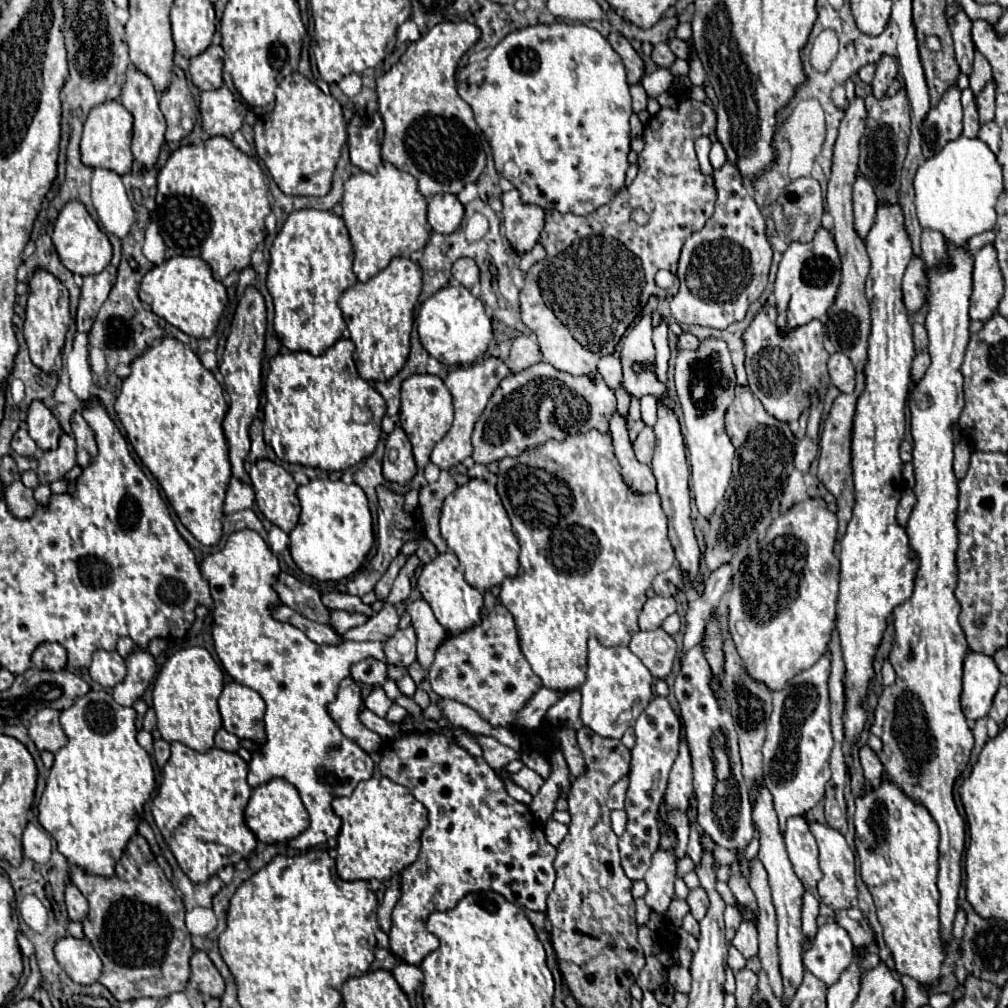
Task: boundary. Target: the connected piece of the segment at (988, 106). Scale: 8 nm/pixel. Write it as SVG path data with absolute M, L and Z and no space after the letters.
M990 80L980 90L980 94L976 96L976 104L978 104L978 112L980 112L980 124L994 120L994 94L996 94L996 84L994 84L994 80Z

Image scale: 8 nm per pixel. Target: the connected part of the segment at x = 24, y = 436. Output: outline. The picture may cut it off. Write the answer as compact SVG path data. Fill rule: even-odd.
M24 424L18 428L18 432L12 438L12 450L18 456L24 456L24 458L36 458L36 454L38 454L38 448L36 448L34 440L30 438L30 434L28 434Z

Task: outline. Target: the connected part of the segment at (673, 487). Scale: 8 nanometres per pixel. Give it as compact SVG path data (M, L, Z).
M654 396L658 406L658 420L654 424L656 434L656 454L652 458L652 472L658 480L658 494L664 504L664 512L668 516L668 534L670 542L676 554L676 560L680 568L684 568L690 574L690 580L696 582L696 590L702 592L704 586L698 584L698 572L700 572L700 548L694 536L692 520L690 520L690 498L688 498L688 462L686 462L686 448L680 434L678 416L672 412L672 408L666 406L664 396Z

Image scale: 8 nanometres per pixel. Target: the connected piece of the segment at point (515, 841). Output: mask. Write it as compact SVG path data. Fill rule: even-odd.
M410 732L382 748L380 774L406 786L412 796L424 804L430 822L430 826L422 832L422 856L418 856L416 862L402 872L404 892L394 908L394 922L388 934L392 938L390 950L400 962L420 966L422 960L438 948L436 936L426 930L428 916L438 910L454 908L470 892L492 890L516 906L546 912L546 896L556 878L556 870L552 866L556 848L546 840L542 824L532 816L530 808L512 800L504 792L502 778L486 764L484 758L472 760L464 748L456 748L456 744L448 742L446 736L440 736L438 732Z

